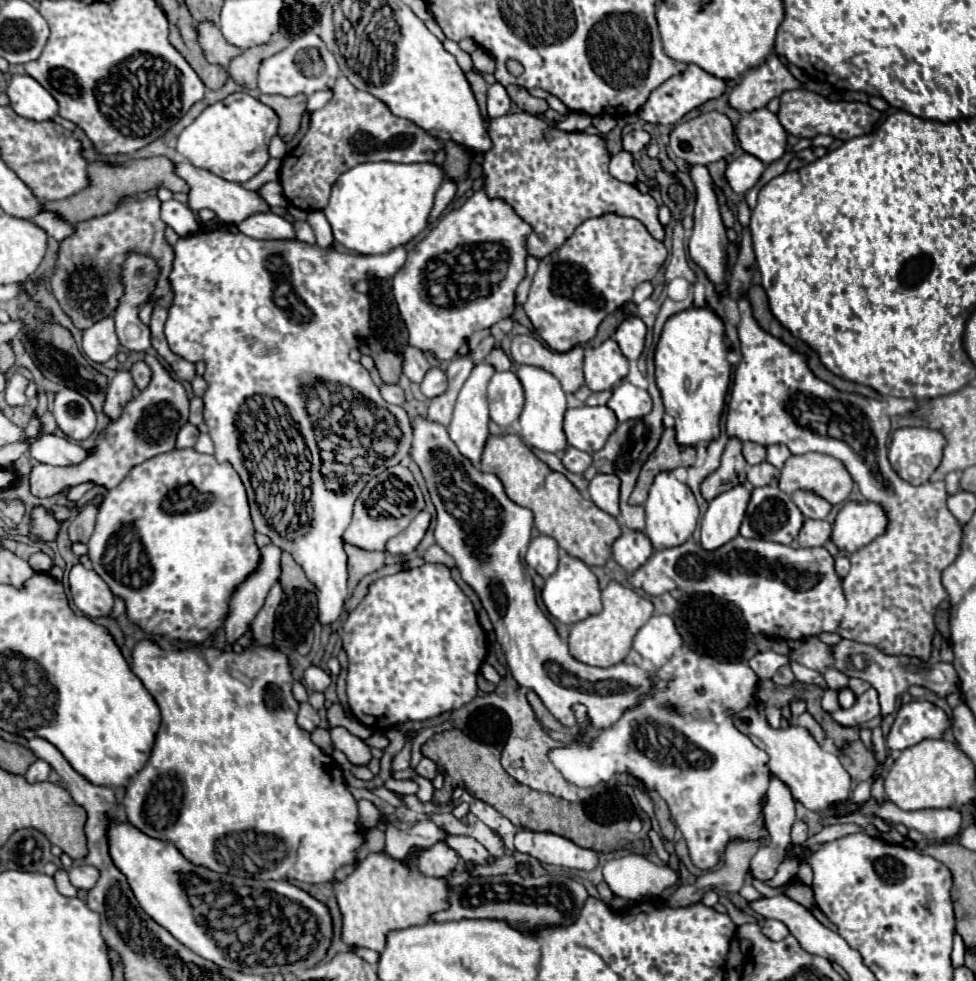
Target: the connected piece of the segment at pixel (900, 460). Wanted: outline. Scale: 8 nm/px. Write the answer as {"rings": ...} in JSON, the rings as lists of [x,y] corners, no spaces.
{"rings":[[[902,427],[892,435],[888,459],[892,469],[910,485],[930,479],[942,459],[942,433],[926,427]]]}

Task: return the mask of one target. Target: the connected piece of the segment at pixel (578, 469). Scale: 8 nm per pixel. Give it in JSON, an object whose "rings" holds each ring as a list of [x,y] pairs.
{"rings":[[[568,447],[566,453],[562,455],[562,463],[566,465],[568,471],[572,473],[584,473],[592,465],[592,455],[574,447]]]}

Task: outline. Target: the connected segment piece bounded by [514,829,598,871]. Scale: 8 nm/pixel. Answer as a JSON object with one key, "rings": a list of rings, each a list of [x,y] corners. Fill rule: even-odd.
{"rings":[[[522,829],[516,833],[514,845],[522,853],[530,853],[542,863],[552,863],[560,867],[586,869],[592,871],[598,865],[598,853],[574,845],[570,839],[564,839],[554,833],[536,833]]]}

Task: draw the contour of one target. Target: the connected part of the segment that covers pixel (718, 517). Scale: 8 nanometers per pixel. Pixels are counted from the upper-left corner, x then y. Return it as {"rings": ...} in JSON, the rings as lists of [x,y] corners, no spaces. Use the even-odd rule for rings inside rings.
{"rings":[[[740,483],[710,501],[708,511],[702,519],[704,549],[718,549],[718,545],[724,545],[726,541],[738,535],[748,501],[750,501],[750,491],[746,483]]]}

